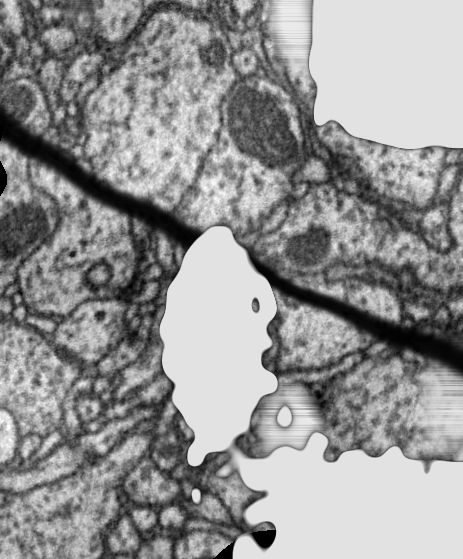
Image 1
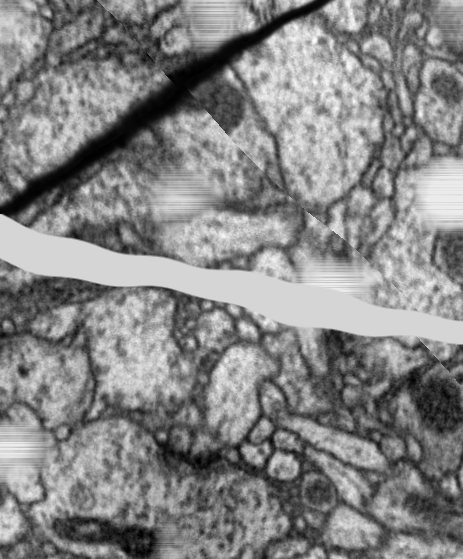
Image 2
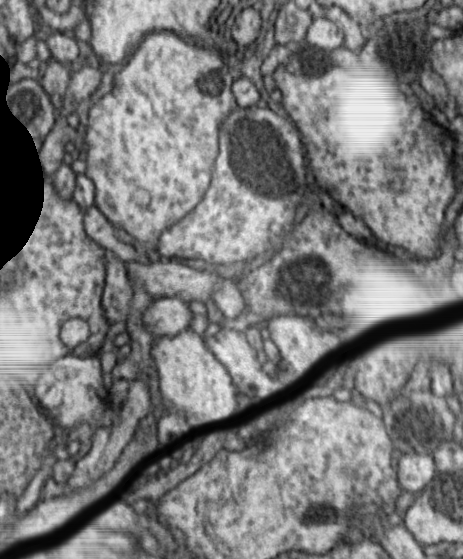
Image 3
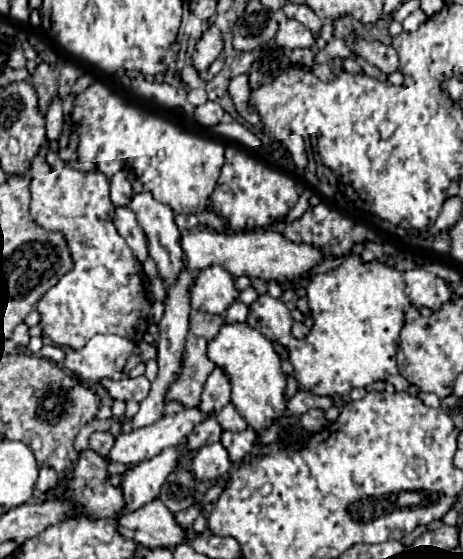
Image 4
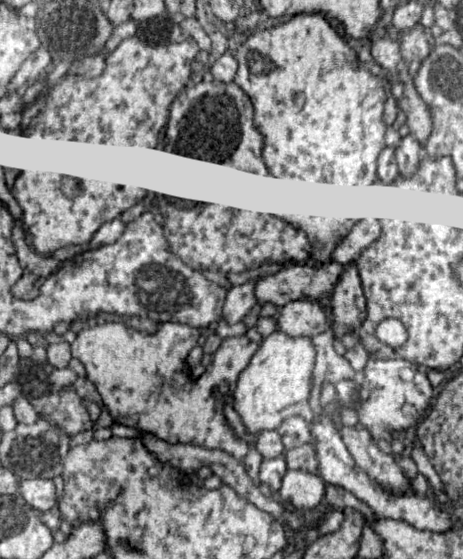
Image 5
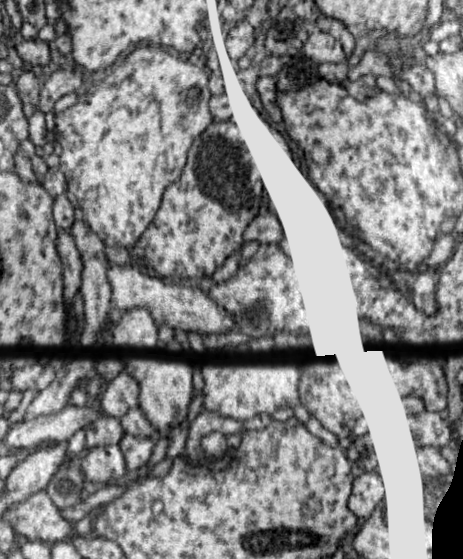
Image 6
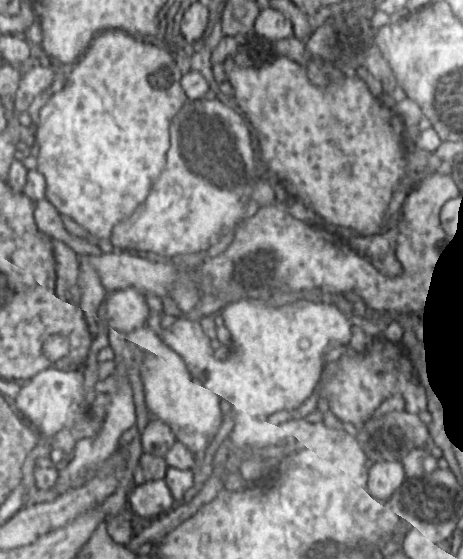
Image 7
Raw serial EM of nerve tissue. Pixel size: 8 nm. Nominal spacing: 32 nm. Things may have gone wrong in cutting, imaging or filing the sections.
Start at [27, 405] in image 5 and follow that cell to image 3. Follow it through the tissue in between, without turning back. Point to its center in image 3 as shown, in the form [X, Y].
[422, 379]

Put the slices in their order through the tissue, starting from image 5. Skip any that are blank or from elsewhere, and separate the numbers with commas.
5, 3, 7, 1, 6, 4, 2

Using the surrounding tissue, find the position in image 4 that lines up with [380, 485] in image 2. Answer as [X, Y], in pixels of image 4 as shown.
[116, 478]

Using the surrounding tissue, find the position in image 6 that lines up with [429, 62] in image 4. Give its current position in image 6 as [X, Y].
[462, 87]

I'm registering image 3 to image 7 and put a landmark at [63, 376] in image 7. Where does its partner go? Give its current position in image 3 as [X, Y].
[81, 362]

